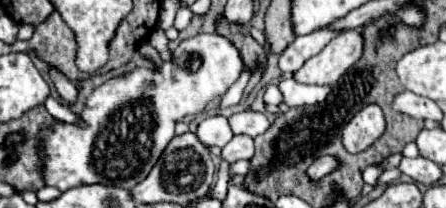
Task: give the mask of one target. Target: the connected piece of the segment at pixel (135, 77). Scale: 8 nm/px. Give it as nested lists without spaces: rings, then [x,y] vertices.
[[[199,33],[181,41],[173,51],[173,61],[163,63],[161,71],[151,67],[135,69],[125,77],[103,83],[87,99],[87,107],[81,113],[87,123],[85,129],[55,121],[51,129],[39,133],[45,183],[59,191],[81,183],[133,189],[147,177],[167,141],[173,139],[177,119],[201,113],[213,97],[223,95],[239,79],[243,67],[239,49],[227,37]]]

